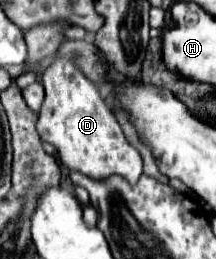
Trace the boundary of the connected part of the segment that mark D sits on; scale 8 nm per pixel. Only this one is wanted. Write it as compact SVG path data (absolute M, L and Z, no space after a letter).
M73 55L55 57L49 69L41 75L41 83L45 87L45 99L39 109L37 133L43 141L57 149L61 165L95 181L121 175L125 181L135 185L143 169L141 155L125 139L121 125L117 123L113 111L105 105L97 85L75 67Z

